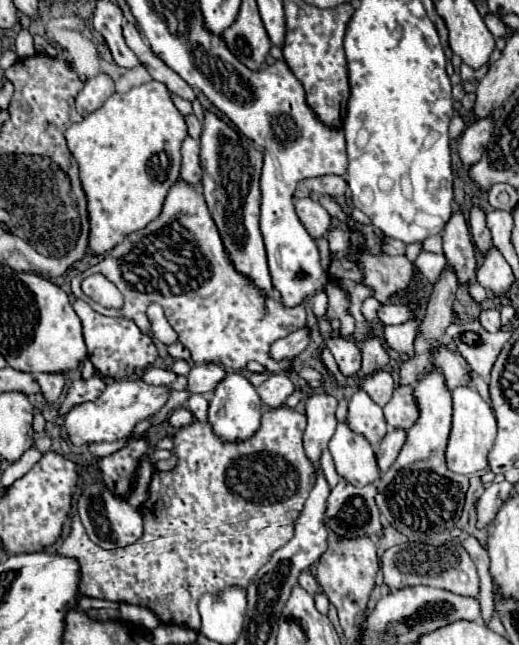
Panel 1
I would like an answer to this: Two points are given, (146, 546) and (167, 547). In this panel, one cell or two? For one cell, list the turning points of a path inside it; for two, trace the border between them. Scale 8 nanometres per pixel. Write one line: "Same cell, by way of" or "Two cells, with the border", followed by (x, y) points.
Same cell, by way of (156, 550)

